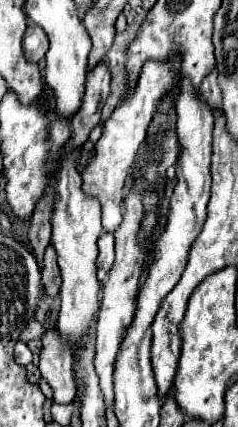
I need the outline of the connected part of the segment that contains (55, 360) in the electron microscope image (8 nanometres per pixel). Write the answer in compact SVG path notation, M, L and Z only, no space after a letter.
M57 327L45 329L41 337L41 361L39 369L47 383L53 389L53 401L55 403L73 403L77 395L75 375L73 375L73 355L69 345L57 337Z

